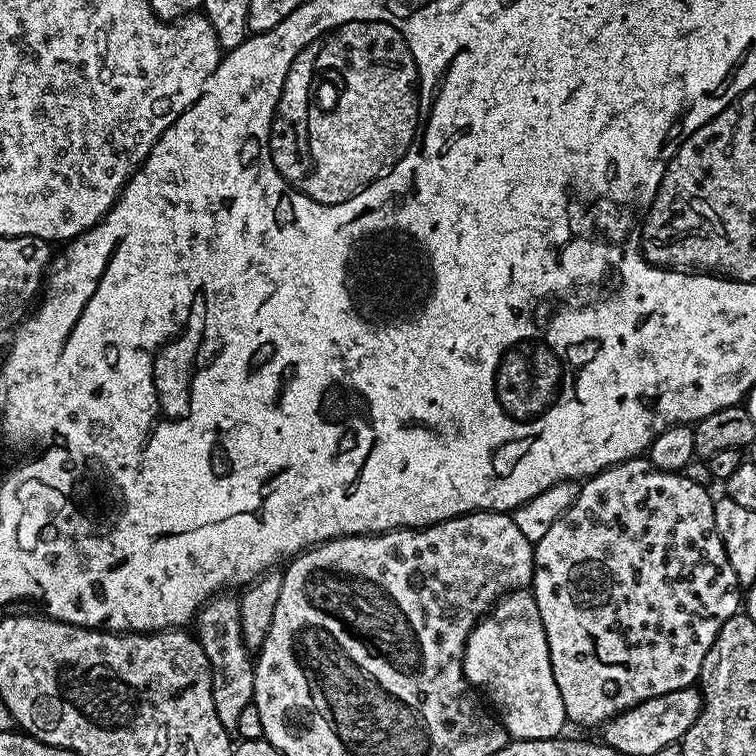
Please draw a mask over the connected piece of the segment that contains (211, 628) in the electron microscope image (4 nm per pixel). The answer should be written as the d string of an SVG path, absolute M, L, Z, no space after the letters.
M217 594L207 600L196 613L194 635L200 641L212 671L212 693L218 722L222 722L224 728L235 730L242 710L252 703L256 677L253 653L244 645L242 638L239 599L232 594Z

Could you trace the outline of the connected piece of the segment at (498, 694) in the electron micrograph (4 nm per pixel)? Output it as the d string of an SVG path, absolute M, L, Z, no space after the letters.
M517 590L501 596L492 611L476 623L464 651L464 678L471 687L483 693L490 704L492 699L491 707L511 739L555 740L563 733L560 731L566 725L568 715L562 706L562 694L558 694L558 682L554 682L546 630L531 591Z

